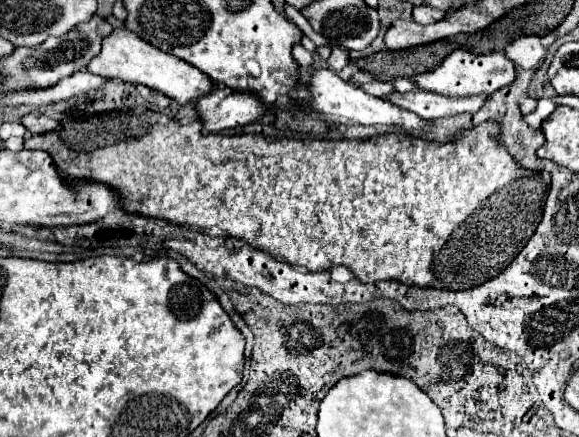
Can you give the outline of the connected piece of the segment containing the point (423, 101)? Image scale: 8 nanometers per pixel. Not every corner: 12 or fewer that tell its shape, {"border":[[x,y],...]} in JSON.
{"border":[[422,91],[382,99],[436,119],[478,111],[486,97],[438,97]]}

